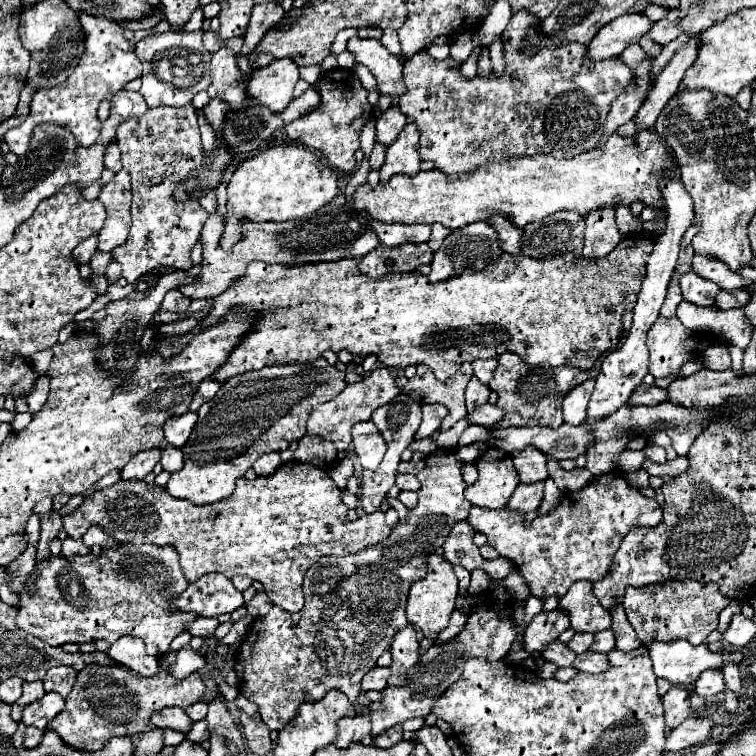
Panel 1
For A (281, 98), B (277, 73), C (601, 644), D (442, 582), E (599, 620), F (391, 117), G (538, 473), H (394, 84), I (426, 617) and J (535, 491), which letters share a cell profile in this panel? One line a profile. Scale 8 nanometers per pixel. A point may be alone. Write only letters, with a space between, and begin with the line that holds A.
A B
C
D I
E
F
G
H
J

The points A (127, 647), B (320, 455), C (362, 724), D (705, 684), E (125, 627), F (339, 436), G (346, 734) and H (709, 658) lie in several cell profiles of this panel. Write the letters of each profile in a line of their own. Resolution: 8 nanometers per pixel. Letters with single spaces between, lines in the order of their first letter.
A
B
C G
D
E
F
H

